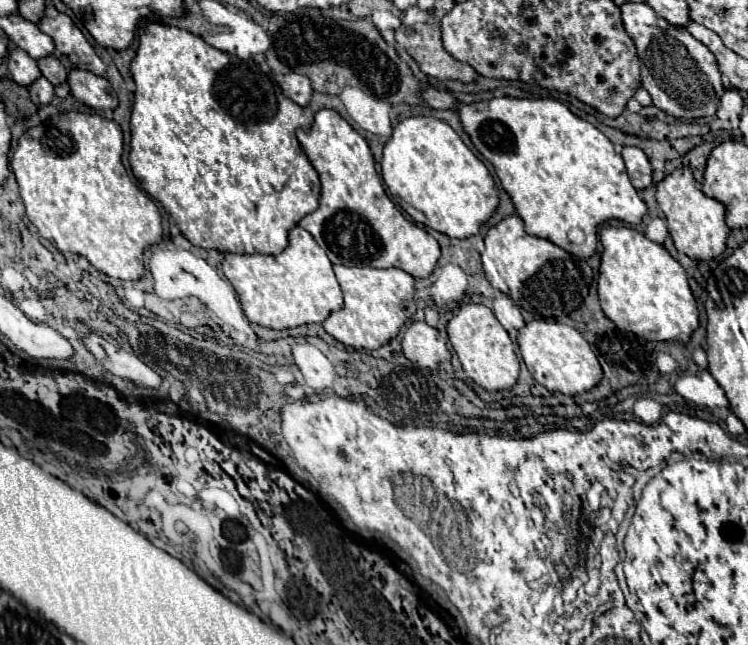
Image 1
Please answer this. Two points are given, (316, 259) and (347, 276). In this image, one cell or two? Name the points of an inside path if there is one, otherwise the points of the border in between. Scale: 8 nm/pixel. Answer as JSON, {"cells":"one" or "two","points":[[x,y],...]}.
{"cells":"two","points":[[322,323],[333,311],[341,309],[344,303],[342,289],[333,271],[332,264]]}

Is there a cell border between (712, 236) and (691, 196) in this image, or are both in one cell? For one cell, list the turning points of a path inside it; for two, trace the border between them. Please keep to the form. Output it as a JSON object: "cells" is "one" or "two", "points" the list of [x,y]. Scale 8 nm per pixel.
{"cells":"one","points":[[715,218]]}

